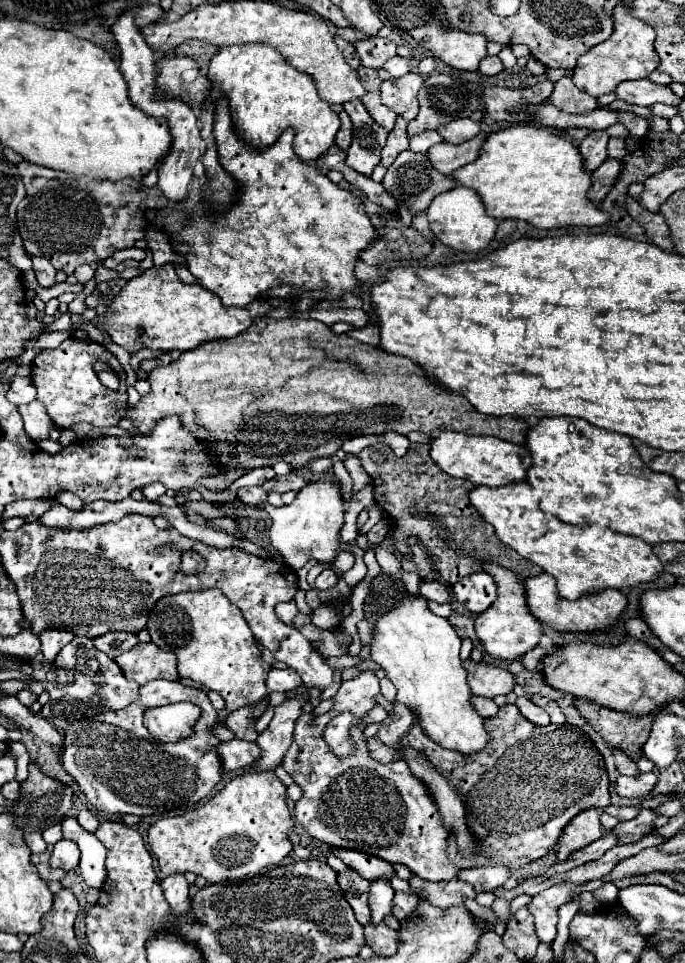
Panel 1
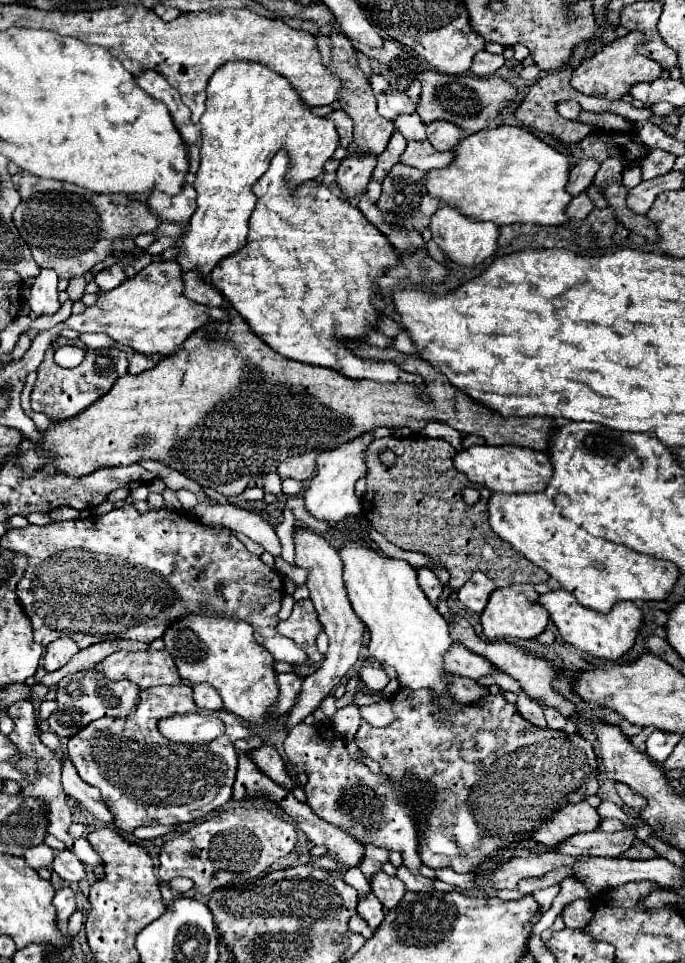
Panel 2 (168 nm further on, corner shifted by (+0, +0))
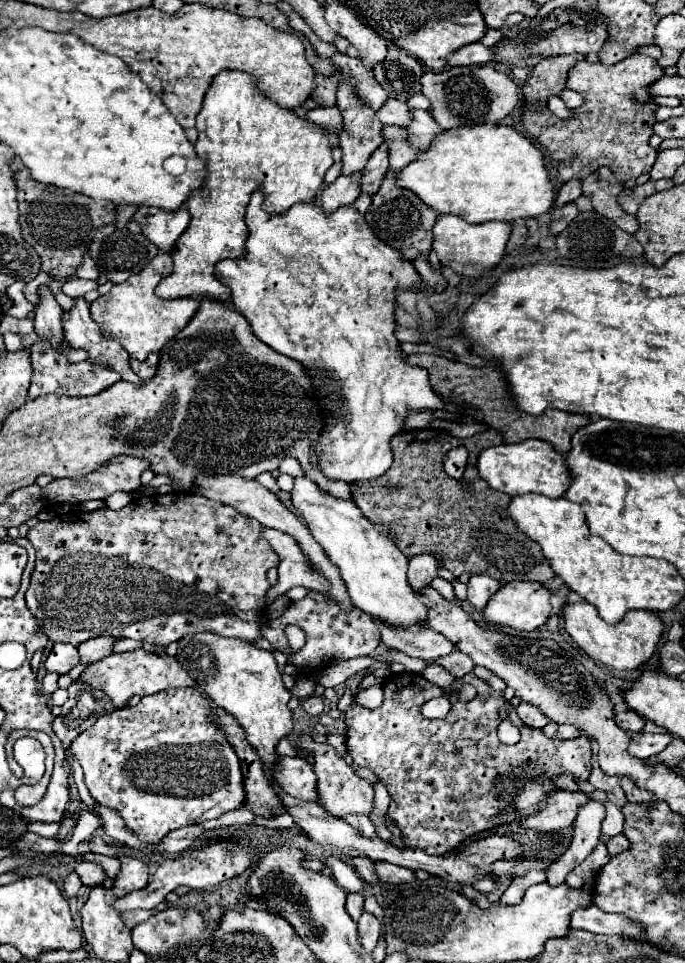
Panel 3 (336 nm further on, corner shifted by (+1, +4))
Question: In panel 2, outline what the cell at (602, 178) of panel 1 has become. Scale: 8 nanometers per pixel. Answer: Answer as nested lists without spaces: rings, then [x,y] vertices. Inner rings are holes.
[[[582,191],[578,197],[574,197],[574,199],[570,201],[570,205],[568,205],[566,213],[568,213],[572,219],[580,221],[580,219],[584,219],[592,209],[594,209],[594,203],[590,201],[588,193],[586,193],[586,191]]]

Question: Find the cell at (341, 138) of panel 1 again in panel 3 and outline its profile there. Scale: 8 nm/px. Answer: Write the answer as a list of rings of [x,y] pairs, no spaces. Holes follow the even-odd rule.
[[[317,107],[307,111],[305,117],[329,133],[339,135],[343,131],[343,117],[337,107]]]

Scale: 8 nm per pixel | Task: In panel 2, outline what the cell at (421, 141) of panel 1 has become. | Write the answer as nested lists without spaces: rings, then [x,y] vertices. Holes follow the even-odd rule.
[[[412,113],[406,117],[396,117],[394,125],[408,141],[424,141],[426,139],[426,127],[420,121],[418,113]]]

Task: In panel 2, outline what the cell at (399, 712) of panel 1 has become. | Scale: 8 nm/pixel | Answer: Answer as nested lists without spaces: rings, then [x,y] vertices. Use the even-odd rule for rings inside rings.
[[[382,699],[380,703],[374,703],[368,707],[360,707],[360,713],[362,713],[362,719],[368,721],[372,727],[386,727],[396,719],[392,703],[388,699]]]

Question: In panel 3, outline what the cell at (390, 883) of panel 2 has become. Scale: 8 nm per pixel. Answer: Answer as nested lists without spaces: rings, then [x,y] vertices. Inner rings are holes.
[[[353,857],[351,859],[351,865],[359,873],[359,877],[363,877],[369,885],[379,883],[379,879],[375,877],[375,871],[373,871],[373,863],[367,861],[367,857]]]

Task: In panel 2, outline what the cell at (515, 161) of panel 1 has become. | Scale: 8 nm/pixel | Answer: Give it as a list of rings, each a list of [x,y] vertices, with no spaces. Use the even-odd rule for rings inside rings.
[[[522,127],[484,129],[462,139],[454,149],[456,161],[448,169],[428,173],[428,191],[444,203],[458,207],[474,221],[564,225],[570,221],[566,207],[572,195],[566,191],[568,157]]]

